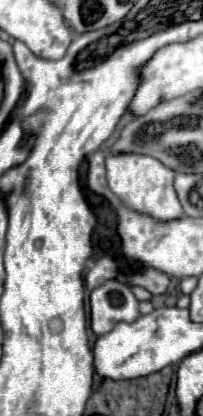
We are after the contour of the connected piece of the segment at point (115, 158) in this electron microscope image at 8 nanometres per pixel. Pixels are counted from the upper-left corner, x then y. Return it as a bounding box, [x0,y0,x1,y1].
[107,155,183,221]

